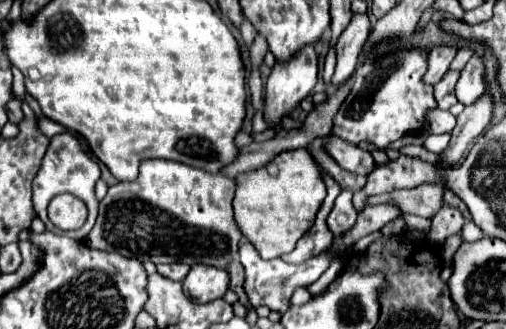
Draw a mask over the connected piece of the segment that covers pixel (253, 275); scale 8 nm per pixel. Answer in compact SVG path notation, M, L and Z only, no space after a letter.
M240 241L240 263L244 265L246 269L246 279L244 279L244 291L250 299L250 305L254 309L258 307L268 307L270 311L278 311L278 313L286 313L292 303L292 293L296 287L302 287L302 285L310 285L314 283L330 265L330 259L332 259L332 253L326 253L324 257L314 257L302 265L290 265L290 263L284 263L282 259L272 259L272 261L264 261L258 257L256 249L248 243L248 241Z

